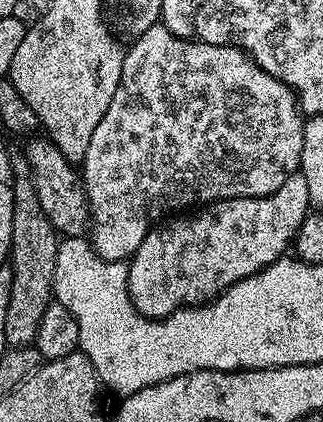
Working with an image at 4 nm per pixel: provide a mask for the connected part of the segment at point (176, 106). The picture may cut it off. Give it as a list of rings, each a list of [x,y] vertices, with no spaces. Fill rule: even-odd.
[[[162,25],[145,29],[145,33],[141,33],[130,46],[126,48],[123,57],[121,81],[117,85],[117,93],[113,93],[113,101],[109,101],[109,109],[105,109],[105,117],[101,117],[101,123],[97,125],[97,129],[93,129],[89,149],[85,149],[85,157],[81,164],[83,192],[87,195],[89,208],[89,242],[101,258],[111,261],[130,260],[135,254],[137,245],[145,241],[152,226],[172,213],[179,213],[196,205],[215,203],[219,199],[265,197],[281,189],[281,185],[285,185],[287,178],[300,170],[299,158],[303,148],[305,119],[299,110],[294,91],[281,81],[277,81],[272,75],[265,73],[238,47],[222,47],[196,43],[190,39],[179,39],[168,27]]]

